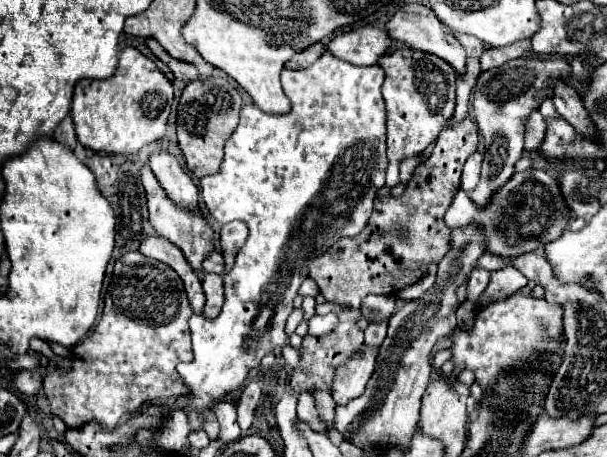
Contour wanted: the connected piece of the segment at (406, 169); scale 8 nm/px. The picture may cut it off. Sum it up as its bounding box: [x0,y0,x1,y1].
[399,154,423,184]

